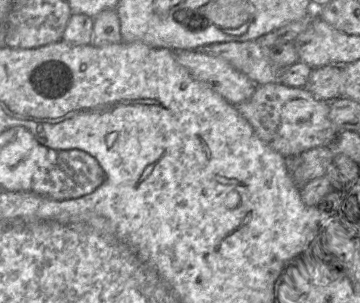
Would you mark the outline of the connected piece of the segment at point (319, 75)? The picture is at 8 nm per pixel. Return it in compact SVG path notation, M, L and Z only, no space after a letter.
M343 65L314 68L304 88L317 99L332 101L342 96Z

